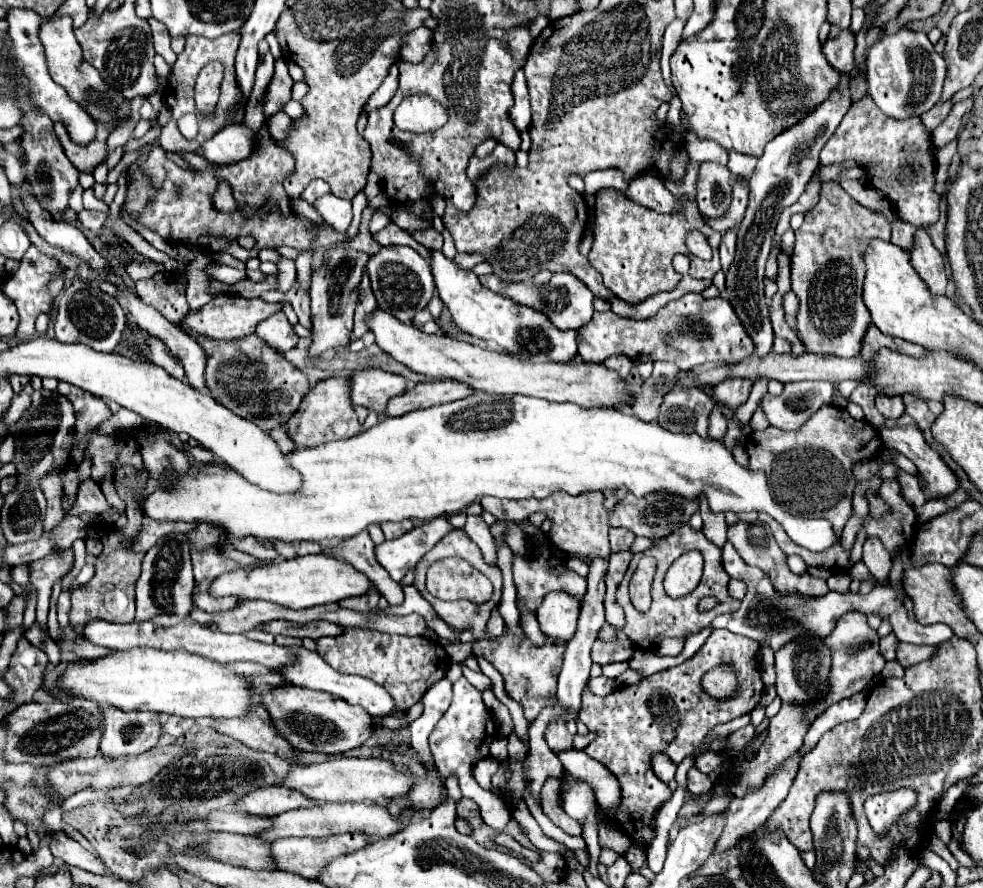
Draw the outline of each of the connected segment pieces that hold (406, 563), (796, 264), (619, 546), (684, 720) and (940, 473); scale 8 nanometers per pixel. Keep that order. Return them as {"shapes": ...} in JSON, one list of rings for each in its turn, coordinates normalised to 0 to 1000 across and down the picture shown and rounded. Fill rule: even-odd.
{"shapes":[[[[442,583],[439,588],[423,592],[403,608],[383,615],[383,628],[397,644],[399,653],[407,655],[413,644],[419,642],[427,628],[458,599],[462,599],[462,592],[454,583]]],[[[838,205],[832,230],[810,259],[806,288],[806,327],[814,336],[812,378],[822,396],[855,401],[871,401],[875,396],[875,381],[885,367],[883,347],[877,340],[879,293],[875,286],[885,268],[905,270],[905,250],[865,225],[852,205]]],[[[623,595],[621,597],[621,617],[623,622],[631,622],[631,619],[639,619],[645,610],[645,601],[635,597],[635,595]]],[[[726,709],[722,714],[720,723],[702,743],[694,745],[692,750],[667,757],[649,770],[631,773],[619,784],[606,784],[598,777],[598,773],[594,775],[594,779],[592,779],[592,806],[590,809],[596,818],[600,818],[602,824],[606,824],[606,831],[596,840],[596,849],[600,849],[608,858],[614,858],[614,863],[621,865],[625,869],[625,874],[629,876],[631,887],[633,887],[633,908],[629,910],[625,923],[631,926],[631,930],[635,930],[635,937],[645,948],[661,950],[665,946],[663,921],[665,921],[667,912],[684,896],[684,890],[673,878],[667,876],[663,860],[661,860],[663,851],[673,847],[673,849],[682,851],[684,858],[694,858],[698,851],[702,851],[712,840],[712,836],[718,831],[718,827],[728,815],[743,813],[749,806],[757,806],[771,795],[771,791],[775,786],[775,777],[777,777],[777,768],[773,764],[773,752],[771,752],[771,743],[769,743],[771,730],[773,730],[773,725],[765,718],[751,716],[751,714],[745,714],[741,709]],[[728,750],[745,750],[749,757],[749,764],[751,764],[749,779],[737,788],[722,784],[714,775],[714,761]]],[[[930,480],[899,482],[895,484],[895,493],[899,493],[901,505],[916,507],[916,511],[920,511],[932,523],[936,538],[940,541],[938,547],[940,559],[958,561],[958,559],[966,559],[977,550],[970,529],[966,529],[966,525],[958,518],[958,514],[940,495],[934,482]]]]}

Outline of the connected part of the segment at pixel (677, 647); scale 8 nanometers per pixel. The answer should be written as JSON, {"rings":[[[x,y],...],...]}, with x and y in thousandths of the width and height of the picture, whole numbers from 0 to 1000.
{"rings":[[[675,718],[671,725],[669,725],[669,732],[667,732],[667,736],[669,739],[690,739],[692,734],[694,734],[694,730],[696,730],[696,723],[698,723],[698,718]]]}

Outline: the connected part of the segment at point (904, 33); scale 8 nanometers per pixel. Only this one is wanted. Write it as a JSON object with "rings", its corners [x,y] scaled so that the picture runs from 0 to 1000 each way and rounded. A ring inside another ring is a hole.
{"rings":[[[924,32],[903,34],[895,47],[883,54],[881,61],[881,88],[883,104],[887,106],[891,119],[907,133],[928,133],[944,126],[958,106],[958,95],[962,90],[962,70],[954,61],[940,36],[928,36]],[[936,72],[936,79],[930,74]]]}

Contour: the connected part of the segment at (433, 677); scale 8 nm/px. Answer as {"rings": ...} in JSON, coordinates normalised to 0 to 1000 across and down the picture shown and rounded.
{"rings":[[[370,707],[370,734],[346,734],[346,727],[340,718],[326,718],[321,721],[321,725],[321,734],[340,755],[348,759],[364,759],[391,773],[399,784],[405,804],[411,804],[419,793],[423,793],[439,770],[454,761],[454,755],[458,750],[458,739],[454,736],[454,732],[446,723],[431,716],[397,716]]]}

